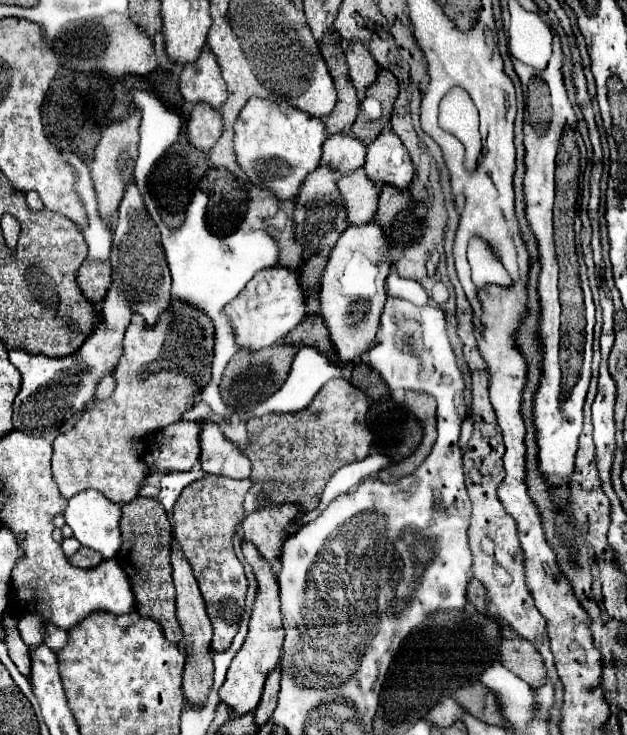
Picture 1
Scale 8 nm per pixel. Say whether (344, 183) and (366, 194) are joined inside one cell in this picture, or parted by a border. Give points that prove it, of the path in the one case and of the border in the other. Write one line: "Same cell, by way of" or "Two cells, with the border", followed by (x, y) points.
Same cell, by way of (355, 188)

